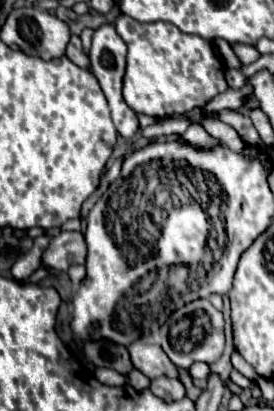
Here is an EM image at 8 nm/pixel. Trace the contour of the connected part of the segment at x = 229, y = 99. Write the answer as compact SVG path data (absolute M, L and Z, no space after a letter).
M246 84L242 90L232 90L232 88L228 88L226 92L214 96L212 100L208 100L204 106L200 106L200 108L192 108L190 112L184 112L184 116L186 116L186 118L194 118L194 116L200 116L200 114L204 114L204 112L218 112L218 110L224 110L224 108L240 110L240 106L242 106L242 98L244 98L246 94L252 94L248 84Z

